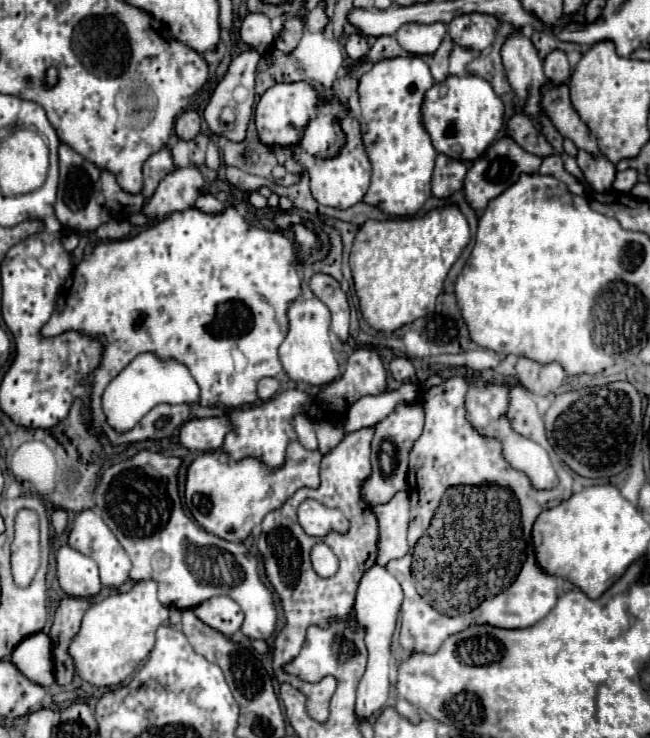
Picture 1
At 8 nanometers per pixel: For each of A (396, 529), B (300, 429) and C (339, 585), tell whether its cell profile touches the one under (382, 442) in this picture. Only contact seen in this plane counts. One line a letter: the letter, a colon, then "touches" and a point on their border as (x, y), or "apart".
A: touches (391, 498)
B: apart
C: touches (371, 470)

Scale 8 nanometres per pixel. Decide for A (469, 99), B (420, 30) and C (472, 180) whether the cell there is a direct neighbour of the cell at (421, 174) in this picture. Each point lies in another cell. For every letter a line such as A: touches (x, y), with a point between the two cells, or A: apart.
A: touches (421, 122)
B: touches (416, 54)
C: apart

